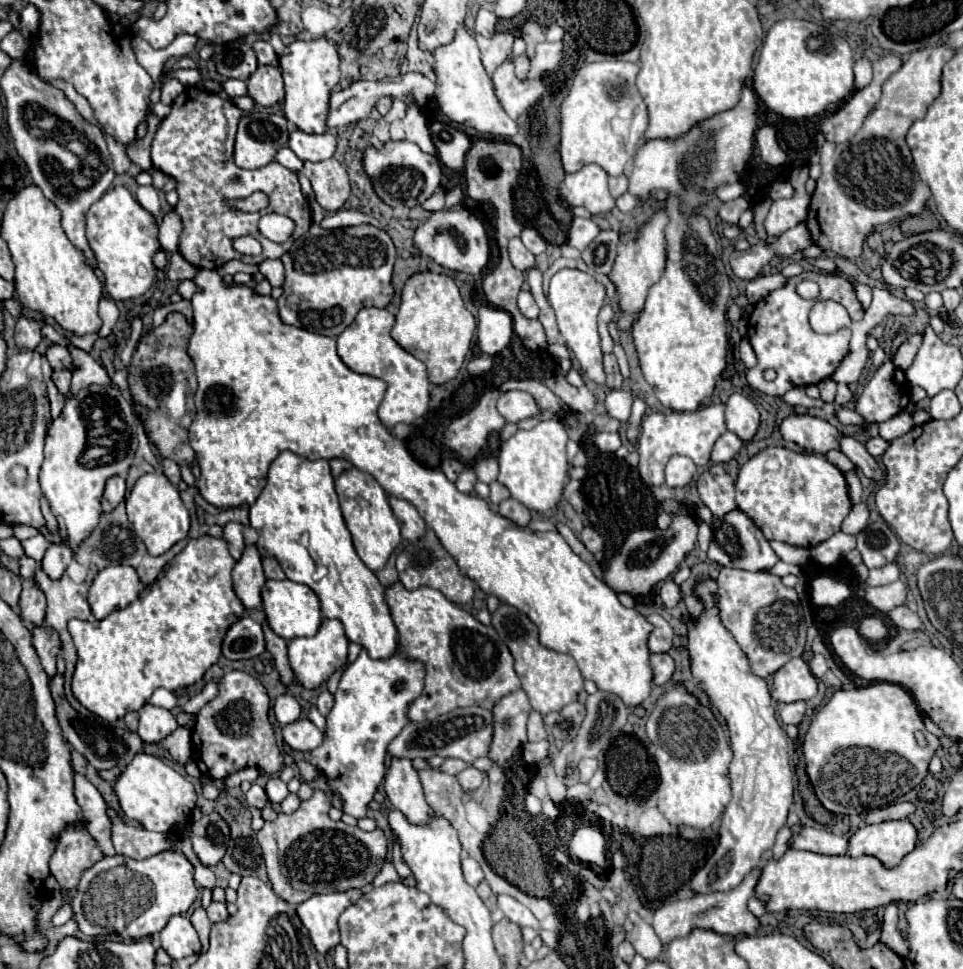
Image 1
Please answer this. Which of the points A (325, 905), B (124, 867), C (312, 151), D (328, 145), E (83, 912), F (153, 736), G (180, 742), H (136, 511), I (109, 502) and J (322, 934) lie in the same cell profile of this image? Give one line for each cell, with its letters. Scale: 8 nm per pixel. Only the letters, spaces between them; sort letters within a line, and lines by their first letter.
A J
B E
C D
F
G
H
I

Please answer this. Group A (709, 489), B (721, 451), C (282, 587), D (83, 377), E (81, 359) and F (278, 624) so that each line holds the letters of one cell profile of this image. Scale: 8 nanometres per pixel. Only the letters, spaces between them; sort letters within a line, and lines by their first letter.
A
B
C F
D E

